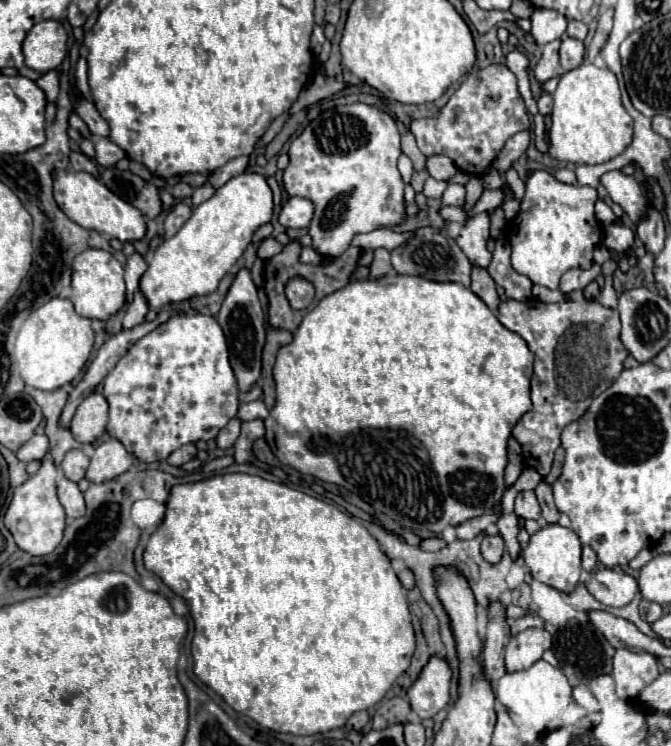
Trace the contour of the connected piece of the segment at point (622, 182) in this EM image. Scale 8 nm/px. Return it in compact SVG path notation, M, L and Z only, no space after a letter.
M610 171L600 177L600 183L606 187L612 201L618 203L634 223L638 223L646 209L646 199L638 181L630 175L622 175L620 171Z

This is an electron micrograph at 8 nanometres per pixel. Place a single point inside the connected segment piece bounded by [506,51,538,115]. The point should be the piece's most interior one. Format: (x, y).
(517, 62)

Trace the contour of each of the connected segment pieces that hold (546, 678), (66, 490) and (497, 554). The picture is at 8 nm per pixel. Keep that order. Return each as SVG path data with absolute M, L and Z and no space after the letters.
M536 661L526 671L506 673L502 679L498 679L496 697L506 709L510 709L514 715L522 719L552 721L568 709L568 679L558 667L546 661Z
M62 477L58 481L58 499L60 499L62 507L66 509L68 517L82 517L86 513L84 497L82 497L78 485L72 483L72 481L68 481L66 477Z
M486 535L484 541L482 541L482 557L496 565L500 559L502 559L502 553L504 553L504 541L500 535Z

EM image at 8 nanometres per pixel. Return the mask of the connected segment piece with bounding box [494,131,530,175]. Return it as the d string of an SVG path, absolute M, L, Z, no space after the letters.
M526 131L522 133L516 133L514 137L510 137L504 145L504 149L500 151L500 155L496 157L494 161L494 167L504 175L504 171L528 149L528 143L530 143L530 135Z

